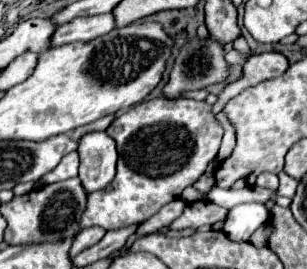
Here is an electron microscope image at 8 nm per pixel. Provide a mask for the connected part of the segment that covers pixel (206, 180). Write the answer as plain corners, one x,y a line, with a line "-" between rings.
215,158
213,161
211,161
206,172
193,185
196,189
198,189
204,194
207,194
213,186
214,183
213,172
214,169
216,168
215,163
217,163
217,161
219,161
218,158

